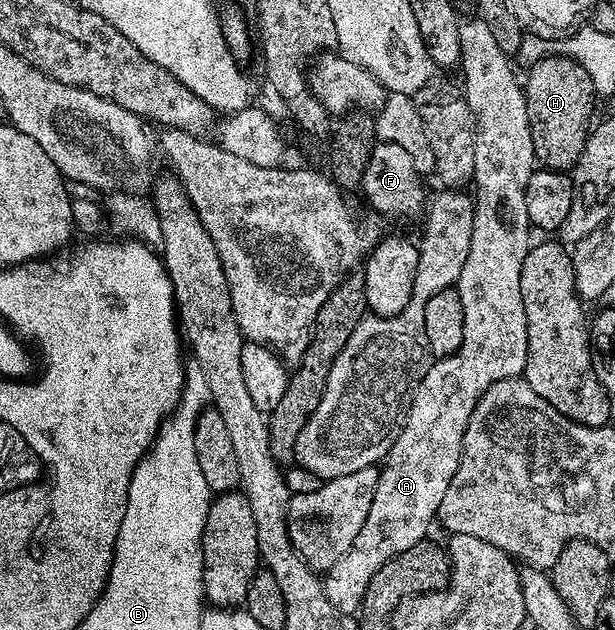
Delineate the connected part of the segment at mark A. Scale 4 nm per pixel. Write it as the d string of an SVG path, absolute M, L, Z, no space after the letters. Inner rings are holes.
M472 17L472 19L464 18L459 24L459 40L461 41L459 63L461 64L461 68L463 67L461 90L467 98L467 104L471 110L471 119L475 123L475 173L473 176L475 212L473 213L473 239L469 241L469 257L465 257L465 269L461 269L461 277L457 284L457 290L461 297L461 309L465 312L465 337L461 337L461 349L457 349L457 353L446 355L444 359L435 359L428 366L425 377L419 382L419 388L416 389L414 397L411 398L411 407L407 411L407 420L403 423L401 433L397 437L397 441L393 441L393 449L389 449L386 460L382 464L379 480L377 481L377 489L373 493L373 505L369 505L369 517L365 517L365 525L361 525L361 533L357 533L357 537L353 541L349 553L345 553L345 557L341 557L341 561L337 561L337 565L330 567L322 576L325 597L333 606L339 608L344 613L358 612L359 604L362 603L365 597L365 589L369 589L369 581L373 581L373 573L377 573L377 569L381 569L381 565L385 565L393 557L397 557L401 553L413 549L413 545L422 543L428 538L427 530L430 529L431 523L433 527L433 524L436 522L439 506L441 505L441 497L445 497L445 489L449 487L449 481L453 479L453 473L457 471L459 458L463 456L465 425L469 425L469 417L473 413L477 401L485 393L485 389L489 389L489 385L493 385L499 379L514 379L522 376L525 369L525 357L527 356L527 318L525 317L525 305L521 301L521 265L527 256L528 247L532 246L533 243L533 238L531 239L533 228L529 221L529 213L525 213L525 185L529 185L529 177L537 163L535 150L533 149L533 137L529 129L527 102L523 96L520 80L515 80L515 71L511 68L512 60L503 52L501 45L497 45L497 41L493 38L493 29L489 29L489 25L485 25L483 19L478 17Z

